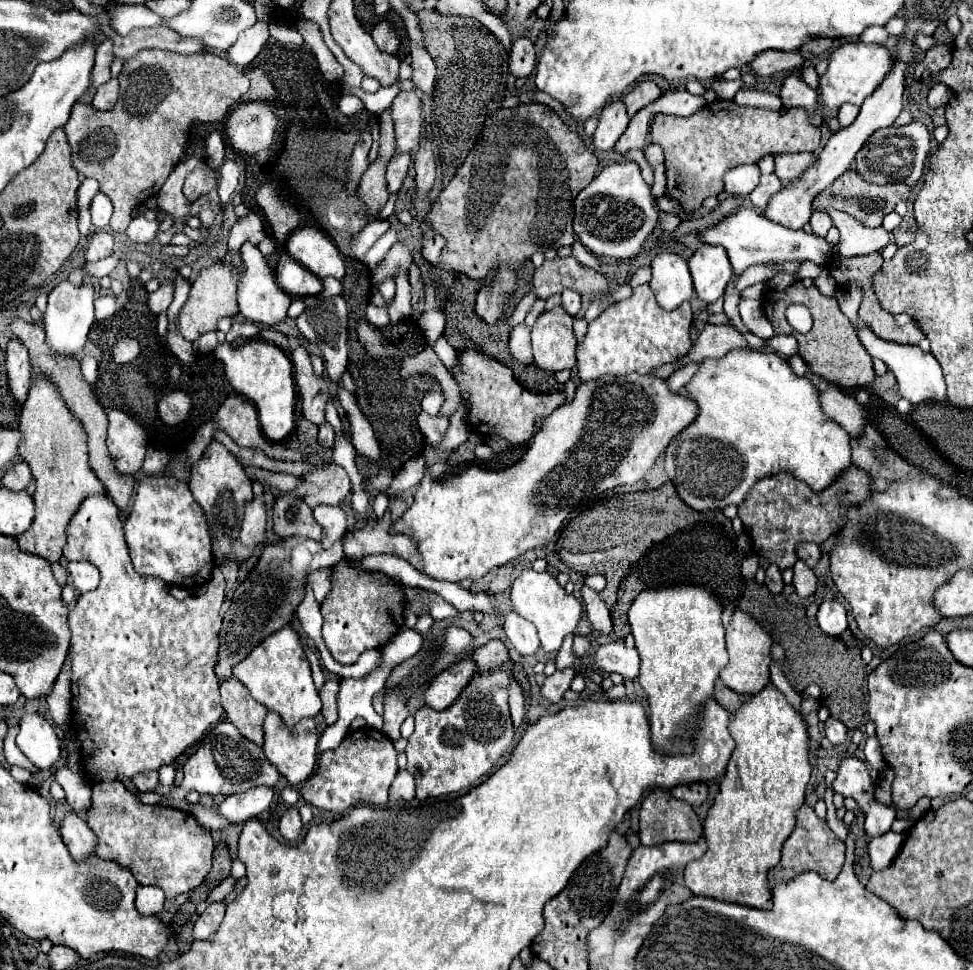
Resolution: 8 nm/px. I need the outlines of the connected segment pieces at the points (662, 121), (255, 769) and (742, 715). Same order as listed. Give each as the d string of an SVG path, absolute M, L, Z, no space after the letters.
M717 100L685 118L657 114L651 124L651 142L659 144L665 154L665 196L675 198L683 212L691 216L701 208L705 198L723 194L723 176L731 168L757 164L767 154L817 152L821 146L821 130L809 122L801 108L769 112Z
M229 722L215 724L203 736L197 752L185 762L183 772L183 784L173 788L169 794L169 798L177 802L183 802L189 790L197 790L199 794L209 794L215 798L227 798L233 794L243 794L255 786L273 788L279 782L279 770L265 758L263 748L241 736L239 730Z
M771 682L751 700L743 702L729 720L729 732L735 740L735 750L727 766L727 774L721 780L713 806L703 822L707 852L701 860L691 862L685 868L685 886L697 896L719 898L725 902L737 902L751 908L771 908L771 890L767 882L767 870L775 868L781 858L781 846L791 836L797 824L797 810L803 806L805 788L811 776L809 764L809 726Z

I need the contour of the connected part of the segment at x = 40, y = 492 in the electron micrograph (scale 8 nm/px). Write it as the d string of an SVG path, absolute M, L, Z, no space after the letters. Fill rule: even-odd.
M35 376L29 388L25 410L21 414L19 430L23 432L23 444L19 446L21 458L29 464L35 478L35 520L23 536L17 536L19 548L35 556L43 556L47 562L59 562L65 538L65 528L79 510L81 500L93 494L107 494L103 482L87 464L87 440L75 414L59 400L57 388L43 376Z

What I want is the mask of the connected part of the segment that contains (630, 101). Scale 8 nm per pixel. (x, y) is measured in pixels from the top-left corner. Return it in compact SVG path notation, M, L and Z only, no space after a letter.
M643 80L631 92L623 94L621 100L623 100L625 108L627 108L629 118L633 118L637 114L637 110L641 110L643 106L651 104L653 100L657 100L659 94L661 94L661 90L659 90L659 86L653 80Z

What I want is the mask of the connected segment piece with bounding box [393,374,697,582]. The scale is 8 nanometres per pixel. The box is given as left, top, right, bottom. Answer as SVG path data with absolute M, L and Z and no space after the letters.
M627 374L601 376L599 380L579 384L573 402L559 406L541 422L541 428L533 436L533 444L511 468L499 472L465 470L447 480L431 480L426 465L415 502L393 530L413 538L423 556L423 572L427 576L447 582L461 582L465 578L475 582L489 570L505 566L527 550L543 548L561 530L569 514L587 500L587 494L597 496L617 486L639 482L653 466L655 458L663 454L671 438L687 428L695 416L695 402L669 392L667 382L661 378Z

